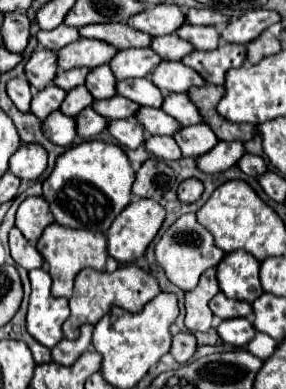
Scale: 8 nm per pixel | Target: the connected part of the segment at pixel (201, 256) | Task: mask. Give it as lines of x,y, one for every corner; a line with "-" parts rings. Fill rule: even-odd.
183,214
163,236
161,240
157,242
155,246
155,258
157,262
161,264
161,268
165,270
167,278
179,286
181,290
191,290
197,286
199,282
199,276
207,270
207,268
213,268
221,262
221,258
225,256
223,250
215,248
213,240
211,240
211,234
197,222
195,214

